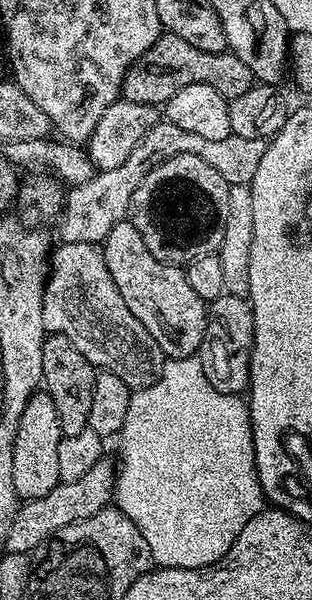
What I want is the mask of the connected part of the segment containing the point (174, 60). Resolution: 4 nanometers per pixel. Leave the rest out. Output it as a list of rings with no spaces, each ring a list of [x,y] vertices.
[[[164,32],[146,50],[142,58],[138,58],[126,72],[122,89],[123,99],[130,102],[142,102],[153,106],[163,106],[182,86],[201,84],[202,86],[214,86],[218,94],[222,94],[228,101],[238,98],[238,94],[246,94],[253,86],[253,78],[250,74],[250,66],[242,62],[233,52],[211,52],[210,50],[198,50],[198,46],[190,46],[178,34]]]

